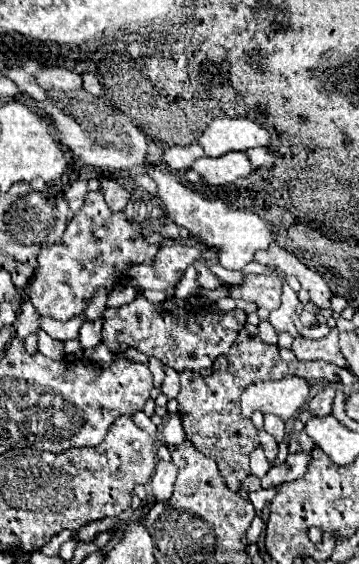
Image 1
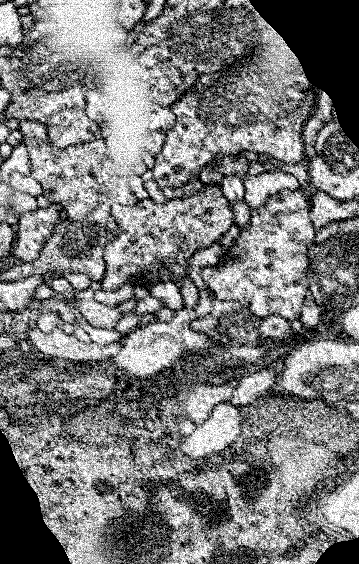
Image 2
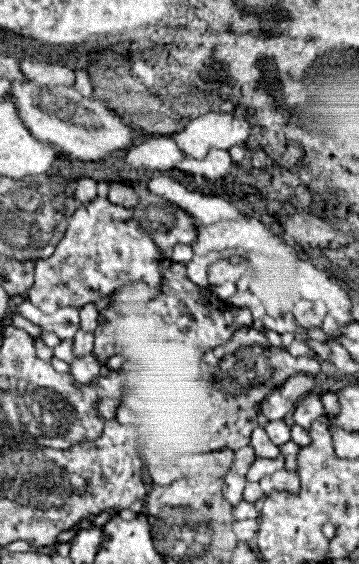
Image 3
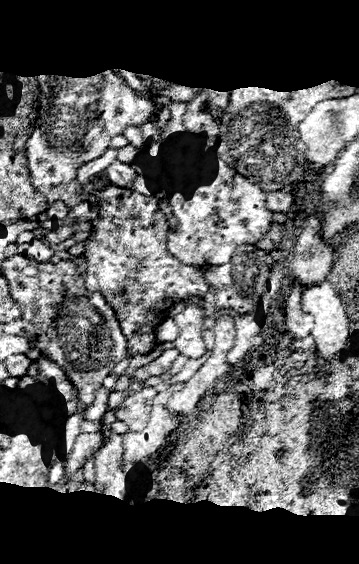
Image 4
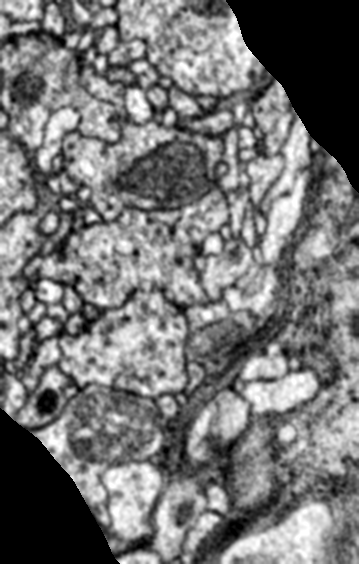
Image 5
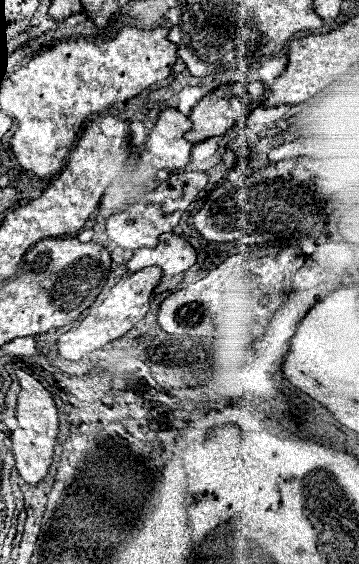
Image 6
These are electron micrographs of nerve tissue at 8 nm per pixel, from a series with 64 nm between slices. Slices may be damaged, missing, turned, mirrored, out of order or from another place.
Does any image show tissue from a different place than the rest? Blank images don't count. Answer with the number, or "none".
6

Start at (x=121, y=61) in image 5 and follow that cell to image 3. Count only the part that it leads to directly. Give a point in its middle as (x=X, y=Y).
(x=280, y=480)

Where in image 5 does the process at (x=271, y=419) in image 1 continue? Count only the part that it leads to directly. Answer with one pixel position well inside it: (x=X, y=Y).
(x=157, y=96)

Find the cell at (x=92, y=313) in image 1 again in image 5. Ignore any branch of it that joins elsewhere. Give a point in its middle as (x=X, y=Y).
(x=73, y=303)

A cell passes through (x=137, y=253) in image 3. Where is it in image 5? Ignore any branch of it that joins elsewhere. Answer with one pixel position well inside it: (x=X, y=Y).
(x=139, y=346)

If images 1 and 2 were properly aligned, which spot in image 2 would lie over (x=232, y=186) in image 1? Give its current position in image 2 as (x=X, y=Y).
(x=181, y=391)

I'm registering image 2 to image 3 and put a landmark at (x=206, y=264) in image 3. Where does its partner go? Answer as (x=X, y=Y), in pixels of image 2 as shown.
(x=165, y=311)

